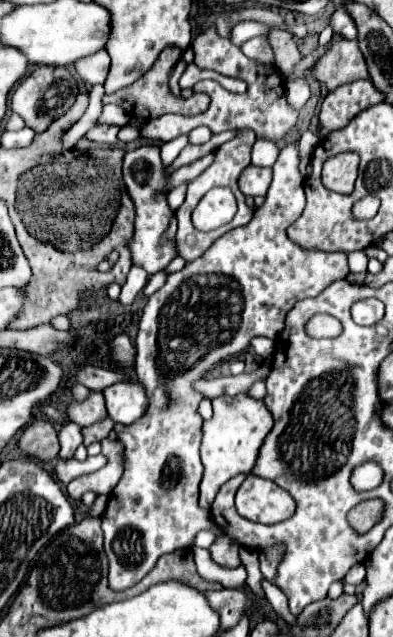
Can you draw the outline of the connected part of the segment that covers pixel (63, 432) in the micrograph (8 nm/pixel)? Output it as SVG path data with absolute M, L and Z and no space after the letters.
M75 422L63 424L57 436L59 436L59 444L61 444L61 452L59 452L61 458L71 458L73 452L75 452L75 448L83 442L81 426L77 426Z

